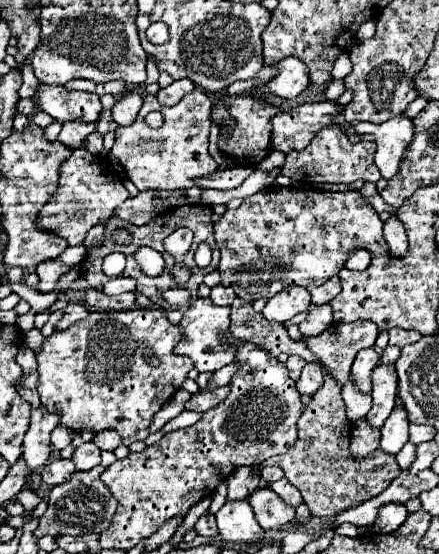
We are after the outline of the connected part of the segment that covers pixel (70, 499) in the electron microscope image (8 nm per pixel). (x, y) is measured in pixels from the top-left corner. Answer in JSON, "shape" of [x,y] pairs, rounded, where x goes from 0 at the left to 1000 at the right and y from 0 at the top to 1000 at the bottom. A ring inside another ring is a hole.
{"shape":[[[219,841],[196,852],[169,852],[164,866],[132,874],[109,892],[109,921],[91,935],[91,949],[82,957],[82,968],[96,971],[105,964],[114,968],[191,968],[191,964],[228,964],[241,957],[260,935],[264,924],[264,899],[241,881],[241,874],[228,866],[228,856],[237,852],[237,841]]]}

